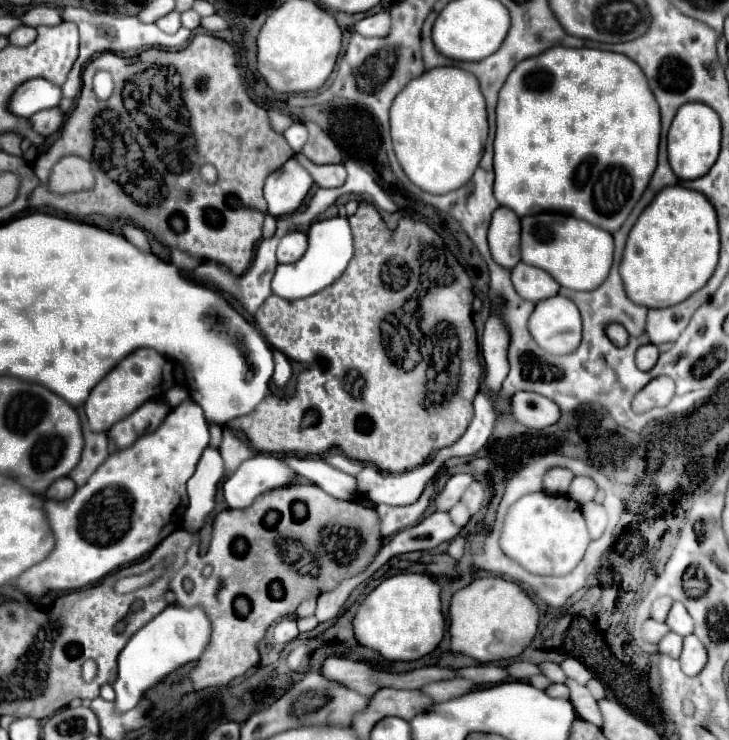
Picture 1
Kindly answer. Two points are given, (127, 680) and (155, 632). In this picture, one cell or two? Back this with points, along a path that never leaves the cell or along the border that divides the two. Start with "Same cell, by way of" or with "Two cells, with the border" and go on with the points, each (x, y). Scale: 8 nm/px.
Same cell, by way of (144, 656)

